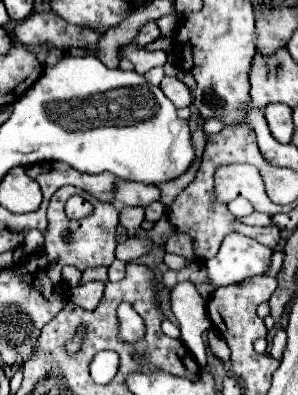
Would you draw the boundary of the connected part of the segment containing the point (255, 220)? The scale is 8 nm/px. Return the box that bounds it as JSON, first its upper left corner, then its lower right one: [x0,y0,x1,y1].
[237,212,271,226]

